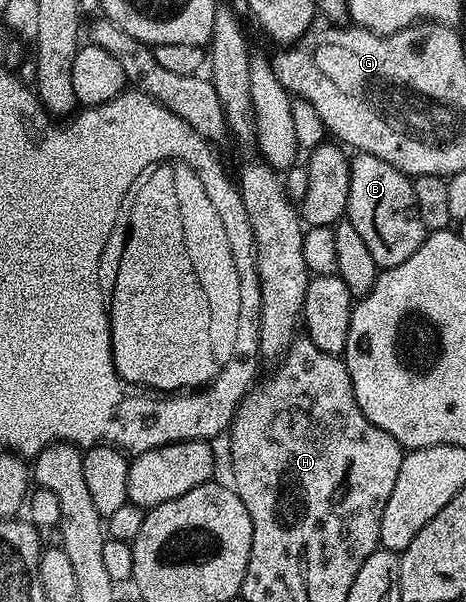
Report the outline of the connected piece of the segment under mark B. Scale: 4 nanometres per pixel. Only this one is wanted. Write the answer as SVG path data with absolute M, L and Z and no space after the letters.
M366 152L354 155L349 162L350 166L350 194L347 218L359 230L363 242L371 249L371 258L375 258L378 269L399 266L399 262L407 262L415 250L425 241L427 229L417 213L417 203L413 193L413 181L405 173L395 170L383 158L375 158Z

